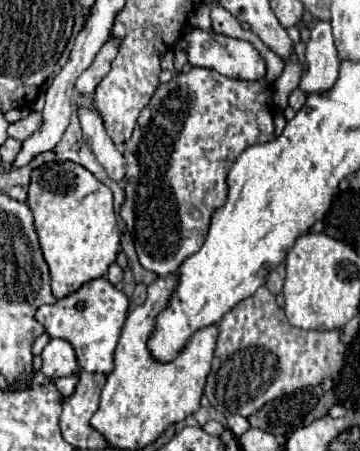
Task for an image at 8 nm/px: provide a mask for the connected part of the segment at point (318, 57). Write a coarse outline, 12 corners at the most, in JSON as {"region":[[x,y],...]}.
{"region":[[329,20],[307,42],[299,88],[325,92],[337,80],[339,58]]}

